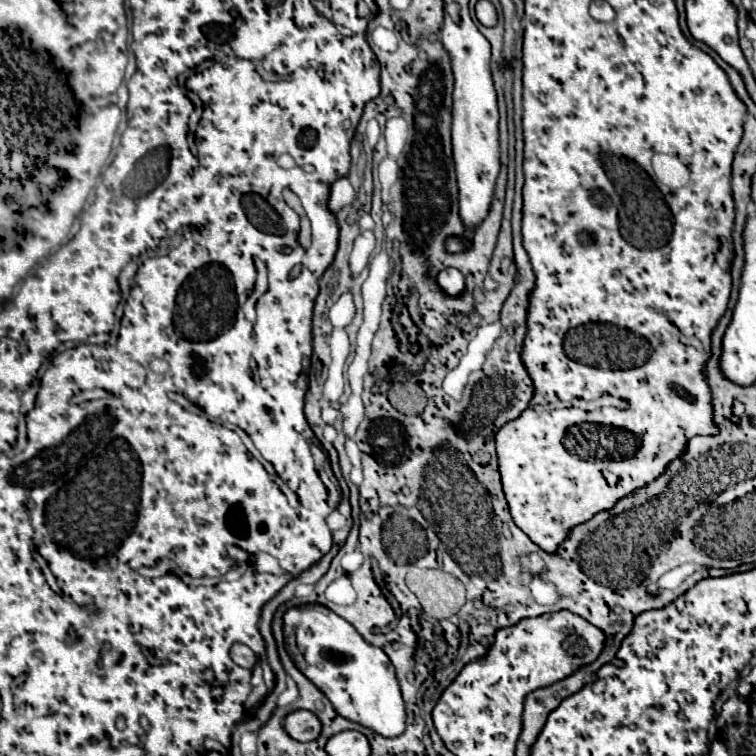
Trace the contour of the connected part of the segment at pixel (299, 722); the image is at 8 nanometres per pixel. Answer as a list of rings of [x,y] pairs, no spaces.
[[[296,710],[296,712],[288,714],[284,720],[284,728],[298,742],[310,742],[310,740],[318,738],[320,730],[322,730],[316,714],[308,712],[308,710]]]

